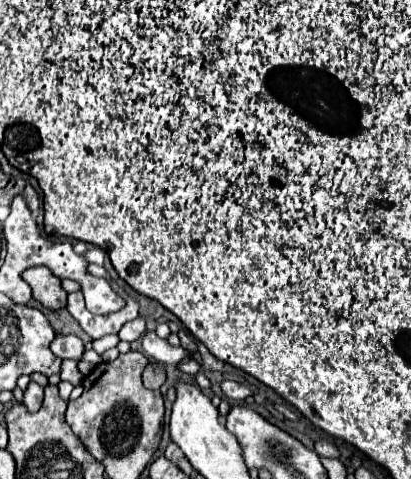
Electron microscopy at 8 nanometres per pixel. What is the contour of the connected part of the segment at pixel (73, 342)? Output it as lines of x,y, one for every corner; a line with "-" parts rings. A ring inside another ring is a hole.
57,335
55,341
51,343
51,351
61,357
61,359
73,359
73,361
81,361
85,347
83,341
75,335

